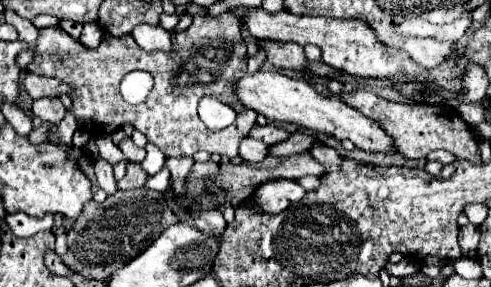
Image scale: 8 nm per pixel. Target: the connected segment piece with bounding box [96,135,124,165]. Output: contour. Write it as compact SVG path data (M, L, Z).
M102 135L102 137L98 137L96 139L96 147L98 147L98 155L102 157L102 159L106 159L108 163L118 163L120 159L124 159L124 155L122 155L122 151L112 143L112 139L108 137L108 135Z

